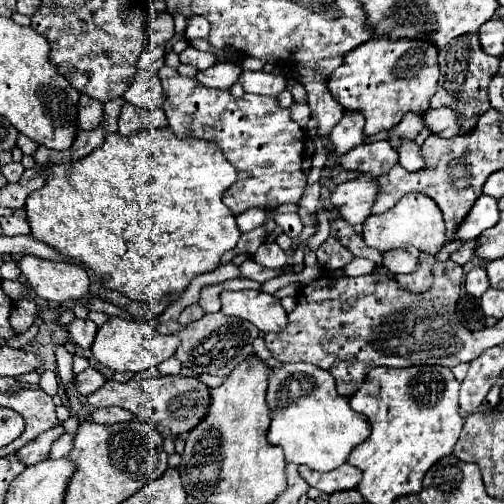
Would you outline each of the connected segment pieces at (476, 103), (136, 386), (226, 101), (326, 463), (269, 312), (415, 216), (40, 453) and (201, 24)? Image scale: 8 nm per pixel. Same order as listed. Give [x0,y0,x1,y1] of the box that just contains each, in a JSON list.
[[430,34,500,134],[88,376,210,438],[160,66,306,216],[266,364,370,472],[220,290,288,332],[362,192,444,254],[16,424,64,466],[186,16,210,42]]

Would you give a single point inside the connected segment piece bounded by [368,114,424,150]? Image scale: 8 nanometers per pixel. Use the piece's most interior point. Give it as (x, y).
(409, 128)

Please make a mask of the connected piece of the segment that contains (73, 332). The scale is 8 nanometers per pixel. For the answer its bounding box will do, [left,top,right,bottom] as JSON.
[68,318,98,350]

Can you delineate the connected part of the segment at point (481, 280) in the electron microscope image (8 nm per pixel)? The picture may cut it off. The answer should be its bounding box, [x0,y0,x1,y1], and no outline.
[464,266,488,298]

